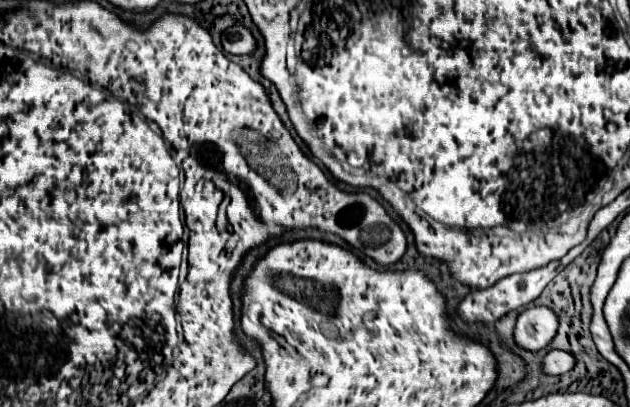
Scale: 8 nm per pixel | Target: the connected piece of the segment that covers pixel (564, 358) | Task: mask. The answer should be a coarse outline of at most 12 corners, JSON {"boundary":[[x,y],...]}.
{"boundary":[[551,350],[543,358],[549,376],[567,374],[575,366],[573,354]]}

